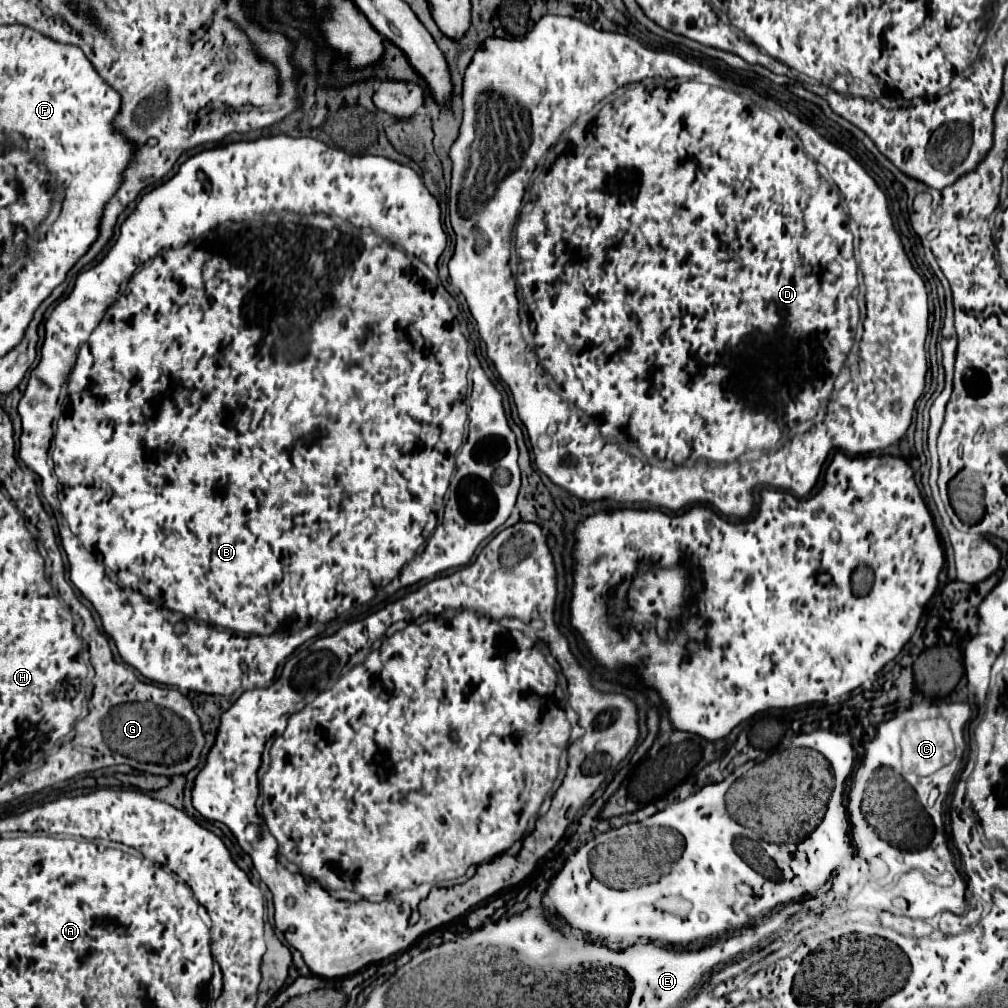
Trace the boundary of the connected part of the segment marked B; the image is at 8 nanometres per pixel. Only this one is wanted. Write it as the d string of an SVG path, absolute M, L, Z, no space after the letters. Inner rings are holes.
M275 135L275 137L261 137L261 139L255 139L255 141L232 141L193 155L191 159L185 161L185 165L179 167L179 171L173 175L173 179L169 179L163 185L155 187L153 191L145 193L143 199L139 201L139 205L135 207L135 211L121 225L119 239L109 249L105 259L97 264L97 267L91 267L89 271L81 273L77 277L77 283L75 283L73 291L52 310L49 319L45 322L46 333L43 347L41 347L41 361L31 371L31 379L27 383L27 389L25 389L25 393L23 393L23 397L19 401L19 415L21 421L23 421L23 435L20 437L17 456L31 471L35 471L39 475L41 491L43 491L43 497L47 499L47 503L51 507L59 507L59 501L61 501L61 507L63 507L61 515L65 519L59 521L59 537L61 537L61 545L63 545L63 549L67 553L67 559L69 559L69 565L71 565L71 569L69 569L71 583L81 591L81 595L99 613L101 625L103 625L105 633L109 637L113 637L115 647L117 647L121 659L125 663L133 665L145 679L151 679L151 681L157 681L157 683L165 683L165 685L171 685L171 687L179 687L179 689L189 689L189 691L197 691L197 693L211 693L211 695L225 695L225 697L233 695L235 691L265 687L265 685L269 685L273 681L277 665L287 655L291 655L295 647L299 647L301 643L305 643L309 639L309 629L301 629L301 627L305 627L311 619L327 623L333 617L345 613L347 609L351 609L351 607L355 607L359 603L371 601L379 589L382 589L382 595L390 596L400 588L413 585L413 583L417 583L421 579L433 579L439 571L467 565L469 559L473 557L477 545L485 537L489 537L499 525L503 525L507 521L507 517L513 511L515 497L519 493L519 483L521 483L521 475L519 475L519 467L517 467L519 451L517 451L515 435L509 429L509 423L507 423L507 417L505 417L503 397L493 387L493 383L487 379L487 375L481 371L481 367L473 369L471 409L467 411L467 391L469 391L469 379L467 379L469 355L467 353L469 353L469 343L463 337L463 333L459 329L459 323L457 323L455 315L449 309L447 299L439 293L437 285L433 285L431 281L425 279L427 272L437 274L437 262L439 255L445 249L445 245L447 245L447 237L445 237L443 227L441 227L439 203L429 193L429 189L425 187L421 177L407 165L395 163L395 161L385 159L385 157L375 157L375 155L363 155L363 157L347 155L341 149L329 147L329 145L325 145L325 143L317 141L317 139L311 139L311 137ZM237 265L245 265L245 269L249 269L249 285L245 285L243 275L237 273L239 271L239 269L235 269ZM61 365L65 365L65 367L71 365L71 371L65 369L65 375L69 373L67 375L67 385L65 385L65 395L59 395L61 393ZM55 395L59 397L61 415L57 419L55 449L53 449L53 455L49 455L53 427L47 429L49 425L45 425L45 397L49 397L49 403L51 403ZM467 417L469 417L469 431L467 431L467 439L463 443L465 419ZM107 571L111 571L113 577L117 577L117 581L113 581L107 575Z

